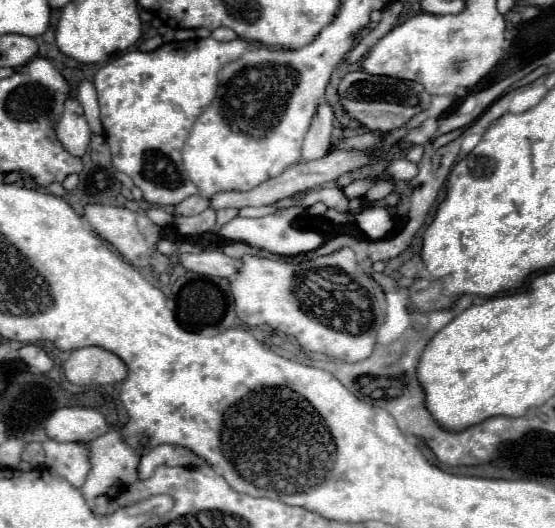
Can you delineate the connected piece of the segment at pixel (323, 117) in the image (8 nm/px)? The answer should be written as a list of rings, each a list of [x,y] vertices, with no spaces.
[[[321,103],[303,141],[303,161],[317,161],[331,151],[331,131],[333,109],[327,103]]]

